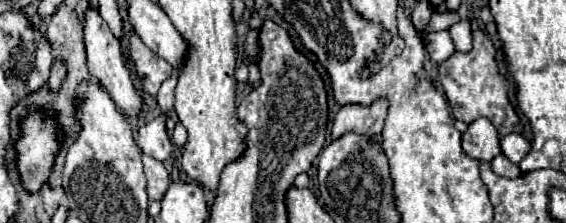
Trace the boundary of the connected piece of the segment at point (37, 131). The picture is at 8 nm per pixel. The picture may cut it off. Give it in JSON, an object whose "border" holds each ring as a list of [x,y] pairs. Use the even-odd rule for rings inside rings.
{"border":[[[33,114],[23,120],[23,134],[17,142],[17,166],[23,178],[23,186],[31,192],[39,190],[49,178],[55,154],[59,150],[57,124],[41,114]]]}

